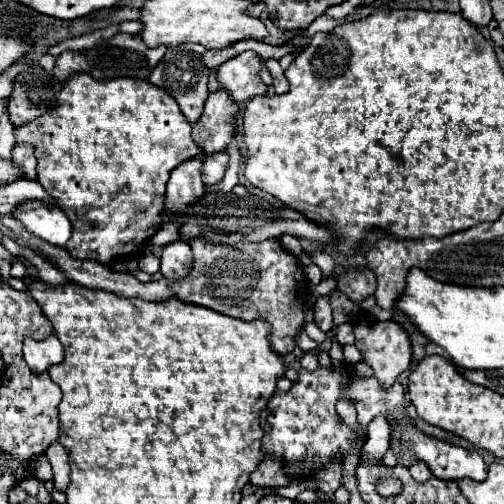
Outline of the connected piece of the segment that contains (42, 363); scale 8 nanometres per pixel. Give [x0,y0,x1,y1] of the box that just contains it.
[24,335,64,373]

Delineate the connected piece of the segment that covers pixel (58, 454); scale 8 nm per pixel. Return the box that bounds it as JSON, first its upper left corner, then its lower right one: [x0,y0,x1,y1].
[44,441,70,491]

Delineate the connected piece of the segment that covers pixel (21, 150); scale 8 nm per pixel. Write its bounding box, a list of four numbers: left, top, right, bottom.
[12,143,36,179]

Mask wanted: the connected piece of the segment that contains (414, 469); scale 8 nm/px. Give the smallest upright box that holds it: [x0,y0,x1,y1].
[408,461,432,483]

